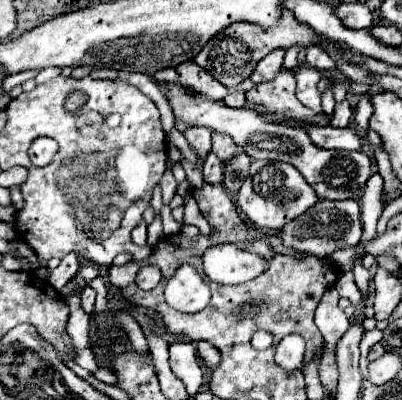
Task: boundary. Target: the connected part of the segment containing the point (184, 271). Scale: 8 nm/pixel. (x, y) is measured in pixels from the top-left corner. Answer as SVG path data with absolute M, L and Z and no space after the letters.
M181 263L165 287L167 303L181 313L197 313L211 299L209 285L189 263Z

